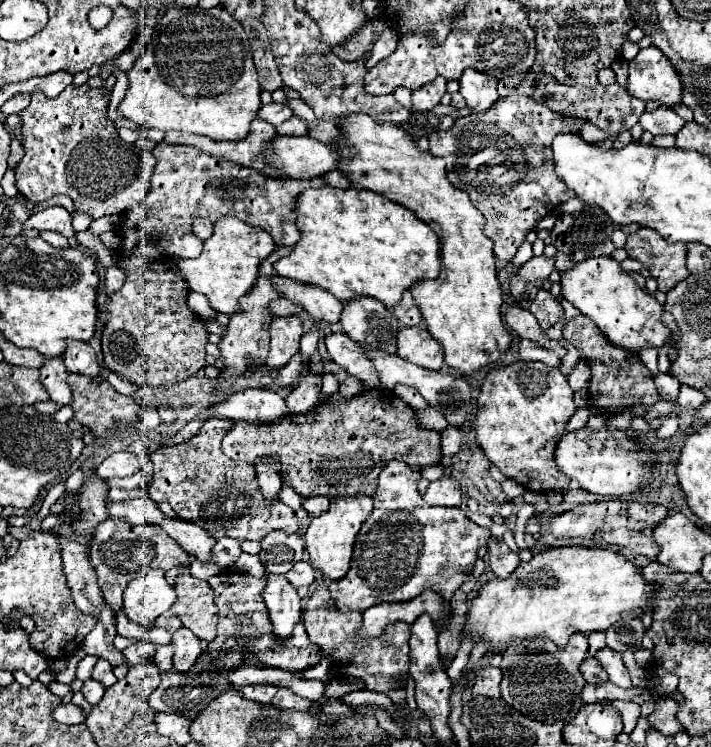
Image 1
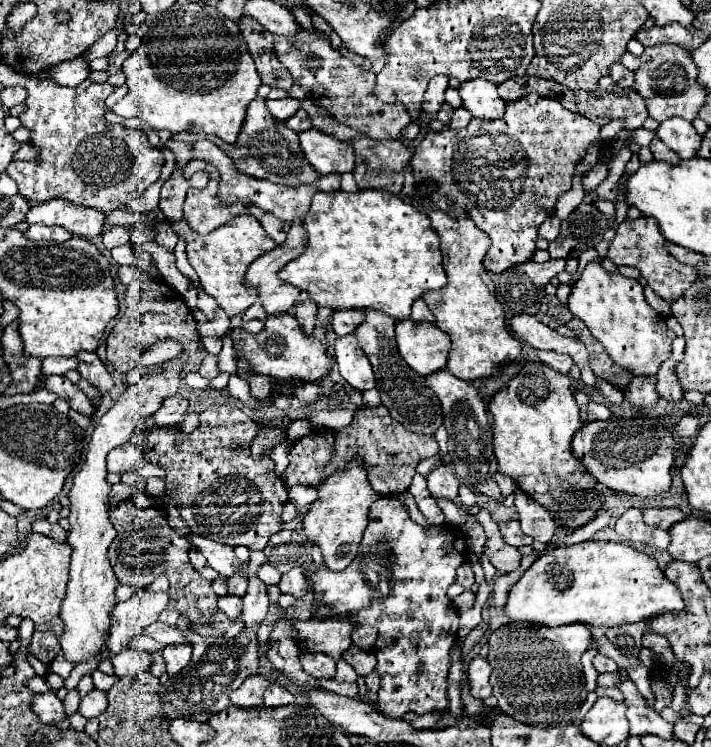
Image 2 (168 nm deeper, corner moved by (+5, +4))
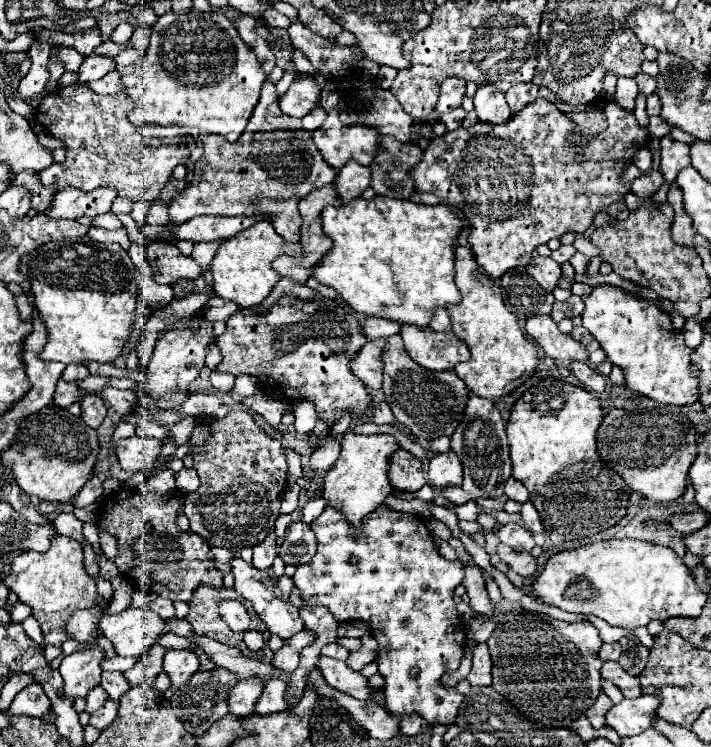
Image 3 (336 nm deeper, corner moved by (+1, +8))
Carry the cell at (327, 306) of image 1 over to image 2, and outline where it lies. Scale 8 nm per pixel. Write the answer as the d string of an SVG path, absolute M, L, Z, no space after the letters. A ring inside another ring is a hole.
M336 311L332 319L334 319L332 327L336 335L344 337L344 335L354 333L356 327L364 323L364 311Z

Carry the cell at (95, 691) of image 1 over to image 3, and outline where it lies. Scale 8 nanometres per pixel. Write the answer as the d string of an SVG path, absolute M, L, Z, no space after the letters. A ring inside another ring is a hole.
M106 699L104 707L96 709L96 711L90 715L90 725L102 731L106 725L110 725L110 723L116 719L116 713L118 713L118 701Z

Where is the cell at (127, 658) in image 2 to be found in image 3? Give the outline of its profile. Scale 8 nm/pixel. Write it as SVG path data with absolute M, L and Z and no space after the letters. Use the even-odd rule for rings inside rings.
M154 645L142 657L138 657L138 661L128 671L124 671L124 677L130 681L130 685L152 685L154 677L162 671L164 653L164 647Z

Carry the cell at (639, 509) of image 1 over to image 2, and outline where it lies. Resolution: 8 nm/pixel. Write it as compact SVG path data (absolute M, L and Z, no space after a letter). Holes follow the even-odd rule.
M644 509L644 521L648 525L660 527L660 529L670 529L672 525L688 519L688 513L680 509Z

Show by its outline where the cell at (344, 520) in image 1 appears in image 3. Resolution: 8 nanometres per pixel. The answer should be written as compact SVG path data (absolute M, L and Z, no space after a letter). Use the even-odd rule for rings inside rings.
M352 431L342 435L342 451L334 467L328 471L322 497L326 505L342 511L352 527L360 527L364 517L374 511L390 495L392 485L388 481L388 459L398 449L392 435L356 435Z

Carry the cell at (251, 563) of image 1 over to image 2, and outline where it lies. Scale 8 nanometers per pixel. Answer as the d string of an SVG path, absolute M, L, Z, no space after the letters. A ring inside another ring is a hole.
M262 565L260 567L260 579L266 583L266 585L278 585L280 583L280 579L282 577L282 573L276 569L276 567L272 567L272 565Z

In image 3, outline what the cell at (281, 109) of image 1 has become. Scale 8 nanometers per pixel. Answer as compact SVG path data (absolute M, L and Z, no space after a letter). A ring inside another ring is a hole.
M298 75L292 87L280 97L282 113L290 117L302 117L318 105L320 87L308 75Z

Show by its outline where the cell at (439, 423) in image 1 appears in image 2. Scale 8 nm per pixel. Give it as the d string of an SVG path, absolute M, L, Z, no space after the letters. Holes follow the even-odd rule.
M366 311L366 321L356 329L356 337L360 341L360 347L368 355L374 375L376 375L376 389L380 391L382 405L386 405L390 417L400 421L408 431L418 435L434 435L434 431L444 423L442 419L442 407L436 393L424 383L426 379L412 371L404 359L398 353L396 341L394 341L394 325L396 321L380 311Z

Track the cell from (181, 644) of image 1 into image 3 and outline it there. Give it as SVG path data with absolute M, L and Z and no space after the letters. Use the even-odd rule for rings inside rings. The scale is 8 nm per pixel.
M172 649L164 655L164 671L168 673L172 687L182 687L190 675L194 675L200 669L200 659L190 649Z

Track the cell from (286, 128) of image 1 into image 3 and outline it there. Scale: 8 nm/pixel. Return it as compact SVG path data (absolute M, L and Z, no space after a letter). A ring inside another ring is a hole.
M316 107L314 111L310 111L308 115L302 117L302 127L304 127L306 131L314 131L314 129L318 129L318 127L322 125L324 117L326 117L324 109L322 109L322 107Z

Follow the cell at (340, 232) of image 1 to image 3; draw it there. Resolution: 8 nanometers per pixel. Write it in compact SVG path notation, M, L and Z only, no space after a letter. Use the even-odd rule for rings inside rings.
M384 195L370 201L356 197L340 207L324 207L322 229L332 239L332 249L310 275L332 287L354 311L426 327L434 307L460 301L454 285L454 245L462 221L448 205L418 205Z

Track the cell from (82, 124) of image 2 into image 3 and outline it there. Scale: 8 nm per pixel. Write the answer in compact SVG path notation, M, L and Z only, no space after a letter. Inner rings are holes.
M72 83L68 87L58 87L46 95L36 107L36 117L46 125L48 133L64 143L66 159L62 163L52 163L40 171L38 179L44 187L76 187L84 193L96 187L114 187L118 197L130 201L154 201L172 169L188 161L188 149L184 149L180 139L184 139L180 129L160 127L160 125L134 125L128 119L134 101L124 91L116 95L94 93L84 83Z

